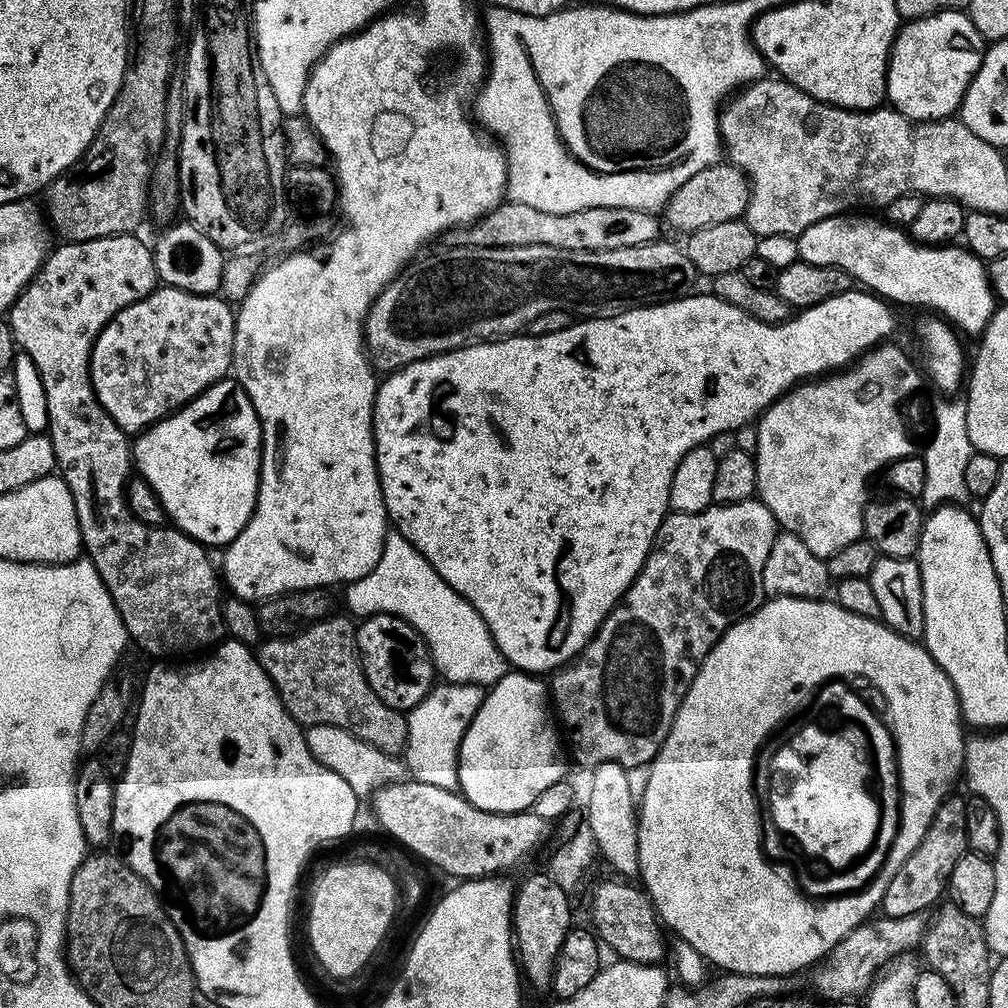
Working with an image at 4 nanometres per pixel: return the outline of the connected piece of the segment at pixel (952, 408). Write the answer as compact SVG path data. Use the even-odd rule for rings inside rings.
M948 398L945 404L936 408L936 429L932 432L932 441L928 449L922 452L926 466L926 486L919 499L925 509L931 510L946 504L964 506L970 497L966 490L966 462L973 454L970 434L966 434L966 403L963 399Z

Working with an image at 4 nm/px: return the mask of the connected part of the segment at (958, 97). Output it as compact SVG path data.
M943 11L938 12L933 16L922 17L920 20L913 20L905 23L900 31L896 34L896 40L892 43L892 54L888 58L888 94L886 97L887 103L895 108L897 112L901 112L903 116L907 116L910 120L947 120L959 109L964 102L964 95L970 86L970 82L976 77L977 70L980 69L980 63L984 60L986 51L986 41L980 32L975 28L974 22L968 14L963 11Z

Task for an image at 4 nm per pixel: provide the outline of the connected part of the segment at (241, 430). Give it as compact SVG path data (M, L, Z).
M225 378L219 380L217 384L211 384L205 392L198 394L189 404L185 404L171 416L165 416L151 428L145 428L143 432L139 433L132 444L132 459L139 479L145 480L154 490L154 494L160 499L160 505L164 507L165 517L175 527L179 528L181 532L185 532L190 538L194 538L199 544L227 546L231 540L238 538L238 534L246 526L246 522L252 517L252 512L256 508L256 495L260 485L260 419L248 395L240 389L235 379Z

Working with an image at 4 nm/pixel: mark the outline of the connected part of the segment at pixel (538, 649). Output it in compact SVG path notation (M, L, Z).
M853 290L838 294L834 298L826 298L826 302L818 302L818 306L810 306L809 308L797 311L795 315L783 320L781 324L767 324L750 314L746 314L742 310L738 310L738 306L730 306L730 302L722 302L717 296L711 294L705 294L705 296L693 294L684 296L680 300L671 300L665 304L651 304L645 308L626 310L626 314L618 314L610 318L598 318L597 320L580 318L566 330L558 330L558 334L542 334L541 336L513 334L499 340L486 340L483 344L467 344L465 348L459 348L453 352L443 352L437 356L431 356L425 360L408 364L396 372L387 373L379 381L376 390L376 401L372 407L372 437L376 443L376 469L380 475L380 489L382 490L382 498L388 511L391 527L399 532L400 535L405 536L422 554L422 558L426 558L426 562L430 562L430 566L434 566L437 574L459 596L466 598L466 602L470 602L470 606L474 606L474 610L478 610L478 614L482 614L482 622L486 622L486 626L490 630L490 634L494 638L498 650L504 655L504 659L508 661L513 669L529 674L551 674L556 669L564 667L571 660L575 660L577 654L592 640L592 635L600 629L600 623L619 604L620 599L624 596L624 591L632 585L634 578L642 570L642 566L648 557L648 551L652 549L652 543L656 541L658 526L664 521L664 517L670 511L670 505L668 503L668 499L670 498L670 482L674 478L674 470L678 470L678 462L682 462L682 458L686 454L690 454L692 448L707 445L709 440L714 438L716 434L720 434L723 431L735 432L736 429L741 428L744 424L753 423L759 417L760 413L765 412L778 397L795 388L797 384L813 378L819 378L831 373L833 370L843 370L853 360L863 356L868 349L887 341L891 337L888 335L891 334L892 327L896 324L891 310L893 311L881 297L873 294L871 291Z

